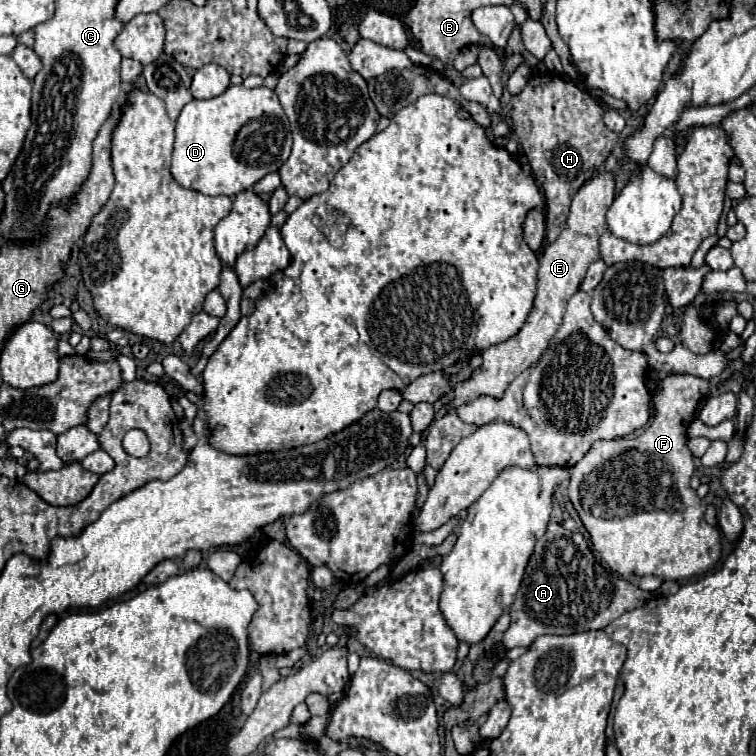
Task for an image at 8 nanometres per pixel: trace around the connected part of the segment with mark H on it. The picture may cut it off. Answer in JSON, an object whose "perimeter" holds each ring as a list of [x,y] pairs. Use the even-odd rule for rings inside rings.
{"perimeter":[[[537,73],[527,87],[513,97],[513,137],[523,147],[529,165],[535,171],[535,183],[545,197],[547,243],[553,243],[565,229],[571,199],[579,187],[589,181],[611,155],[619,135],[603,123],[603,107],[577,85],[563,81],[553,73]]]}

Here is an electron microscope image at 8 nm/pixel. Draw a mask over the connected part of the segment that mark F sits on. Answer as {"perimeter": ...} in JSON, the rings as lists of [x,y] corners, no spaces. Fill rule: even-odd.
{"perimeter":[[[671,373],[659,381],[653,393],[655,415],[651,425],[637,437],[621,437],[611,441],[595,441],[587,455],[569,467],[569,499],[579,513],[593,549],[621,577],[655,575],[661,579],[689,579],[707,573],[721,557],[719,529],[705,521],[705,505],[691,489],[689,481],[695,471],[693,453],[687,447],[687,427],[697,415],[697,407],[709,395],[709,381],[695,375]]]}

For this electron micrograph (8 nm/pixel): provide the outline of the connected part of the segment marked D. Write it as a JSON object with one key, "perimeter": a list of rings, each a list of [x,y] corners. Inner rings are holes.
{"perimeter":[[[231,85],[223,95],[213,99],[187,103],[177,119],[175,127],[175,149],[171,161],[171,175],[181,187],[201,191],[203,195],[227,195],[233,197],[239,191],[251,189],[267,173],[279,171],[279,167],[289,159],[293,145],[289,119],[273,89],[255,87],[247,89],[243,85]]]}

